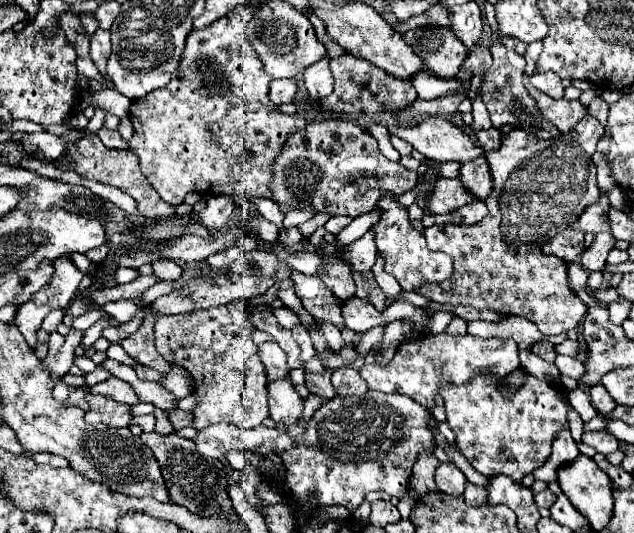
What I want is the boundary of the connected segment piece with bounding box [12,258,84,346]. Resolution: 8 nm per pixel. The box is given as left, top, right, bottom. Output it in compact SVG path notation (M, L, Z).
M56 258L52 262L54 274L50 282L34 294L28 302L18 306L16 316L12 324L22 332L28 344L36 344L36 332L42 326L42 320L52 312L52 310L62 310L66 308L74 294L78 284L82 282L84 274L76 268L76 264L70 258Z

